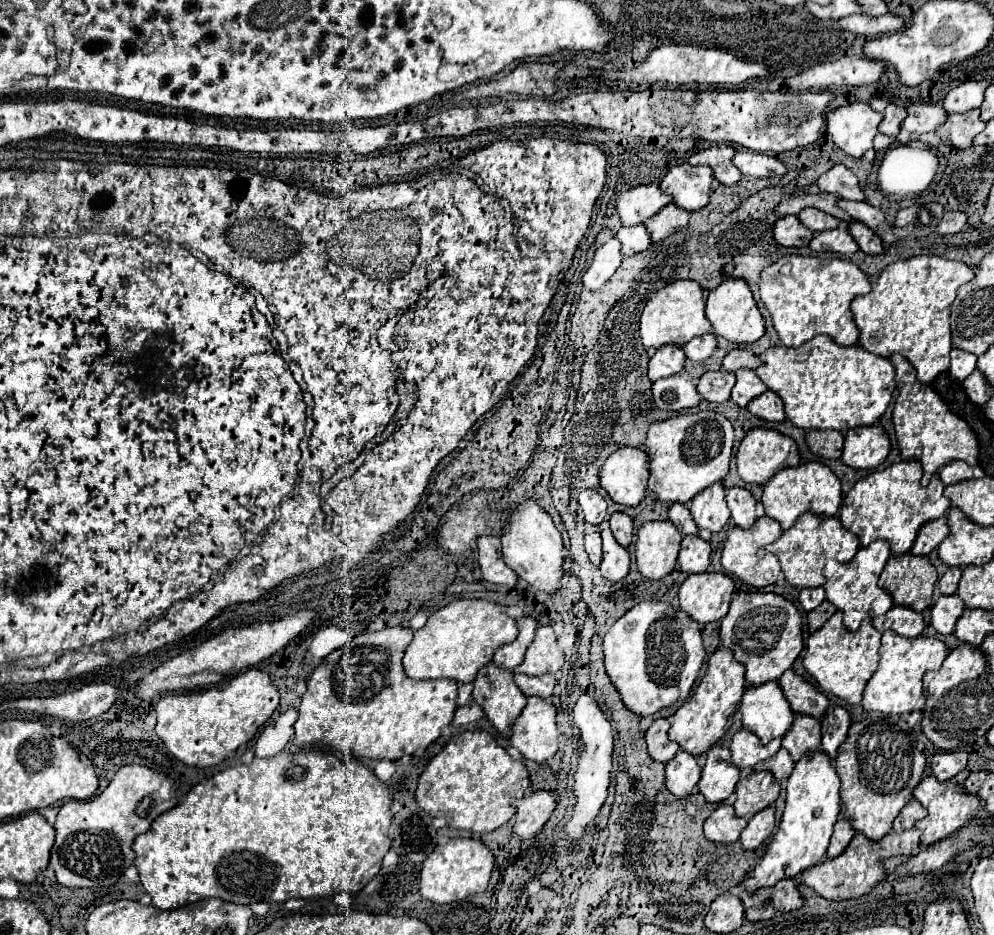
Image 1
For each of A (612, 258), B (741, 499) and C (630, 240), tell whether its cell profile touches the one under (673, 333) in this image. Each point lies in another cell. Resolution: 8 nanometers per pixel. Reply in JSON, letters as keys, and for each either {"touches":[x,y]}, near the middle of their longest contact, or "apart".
{"A":"apart","B":"apart","C":"apart"}

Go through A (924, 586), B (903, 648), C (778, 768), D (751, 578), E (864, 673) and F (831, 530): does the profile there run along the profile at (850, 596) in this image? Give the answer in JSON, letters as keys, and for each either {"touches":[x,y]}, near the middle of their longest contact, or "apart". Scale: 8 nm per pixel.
{"A":{"touches":[882,587]},"B":"apart","C":"apart","D":"apart","E":{"touches":[844,624]},"F":{"touches":[836,561]}}

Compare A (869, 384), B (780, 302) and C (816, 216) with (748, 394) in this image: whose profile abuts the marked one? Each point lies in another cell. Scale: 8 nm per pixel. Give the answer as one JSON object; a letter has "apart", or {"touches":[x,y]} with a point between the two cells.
{"A":{"touches":[760,379]},"B":"apart","C":"apart"}

